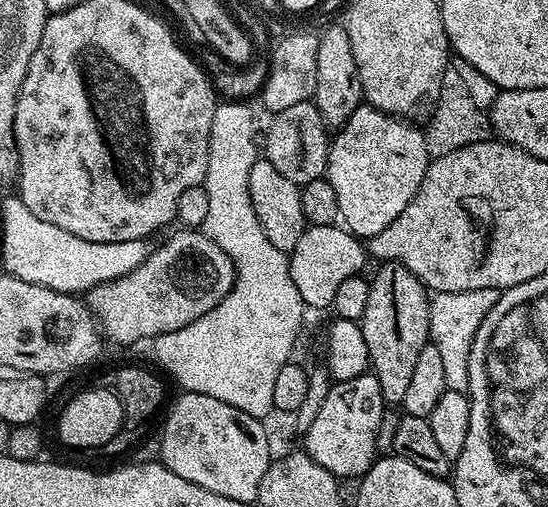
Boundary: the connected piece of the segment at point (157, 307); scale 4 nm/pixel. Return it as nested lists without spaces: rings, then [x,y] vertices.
[[[179,230],[165,244],[160,244],[133,272],[125,276],[116,276],[113,280],[104,280],[87,289],[86,303],[101,333],[108,336],[116,344],[136,344],[139,340],[151,341],[162,334],[170,334],[174,330],[182,330],[182,326],[190,326],[202,314],[214,310],[222,298],[232,289],[236,280],[236,266],[232,259],[210,237],[200,230]]]

